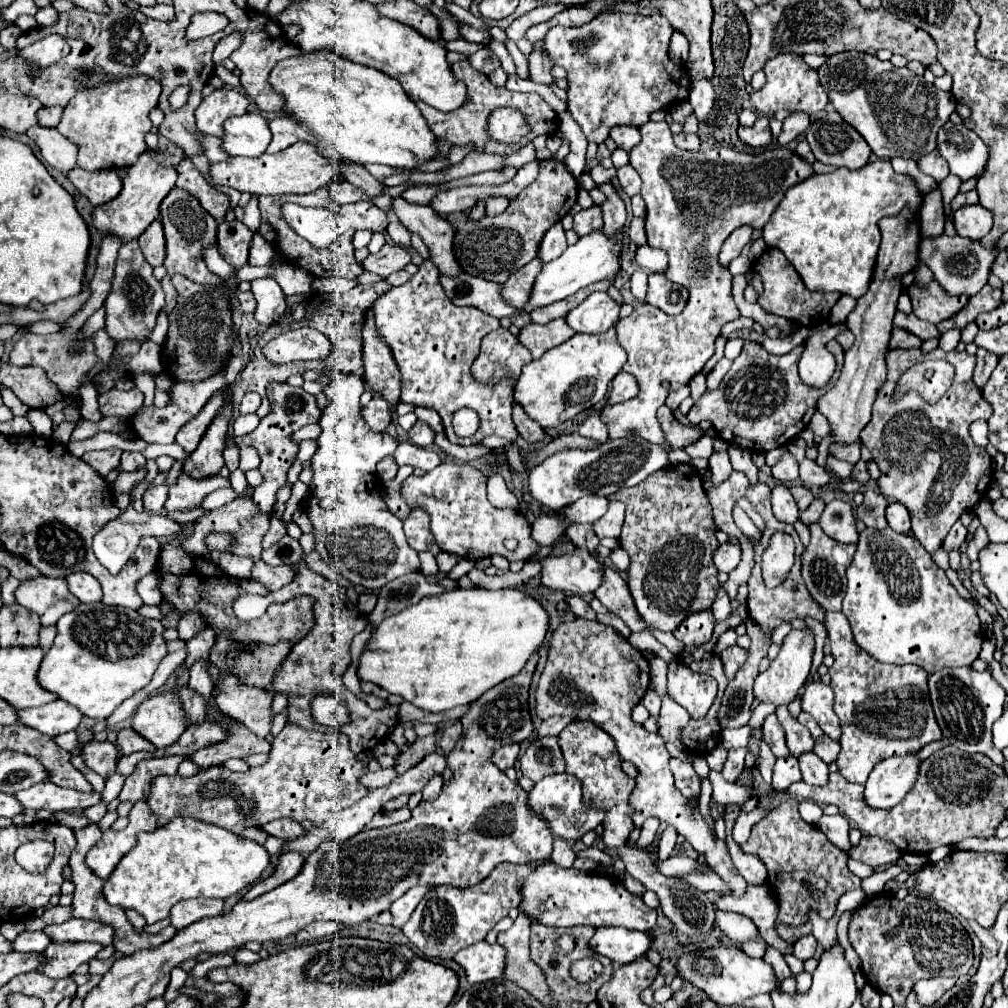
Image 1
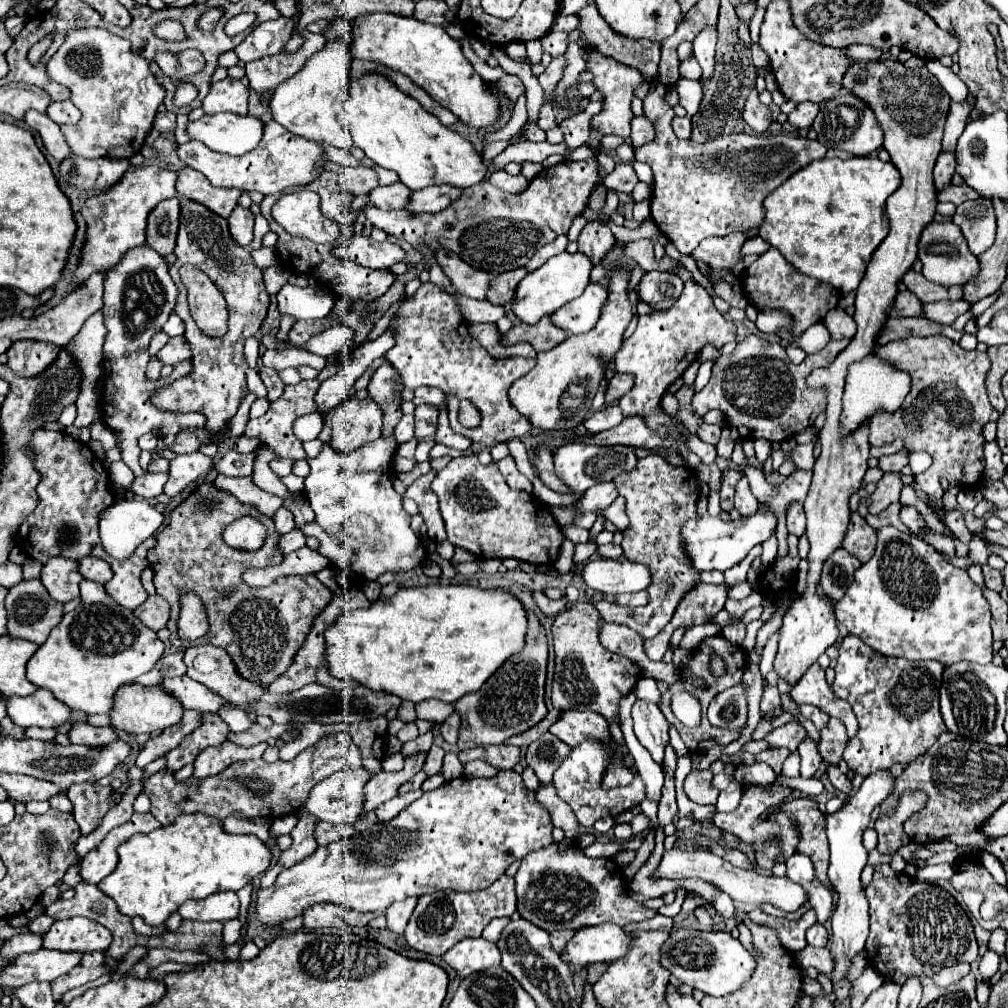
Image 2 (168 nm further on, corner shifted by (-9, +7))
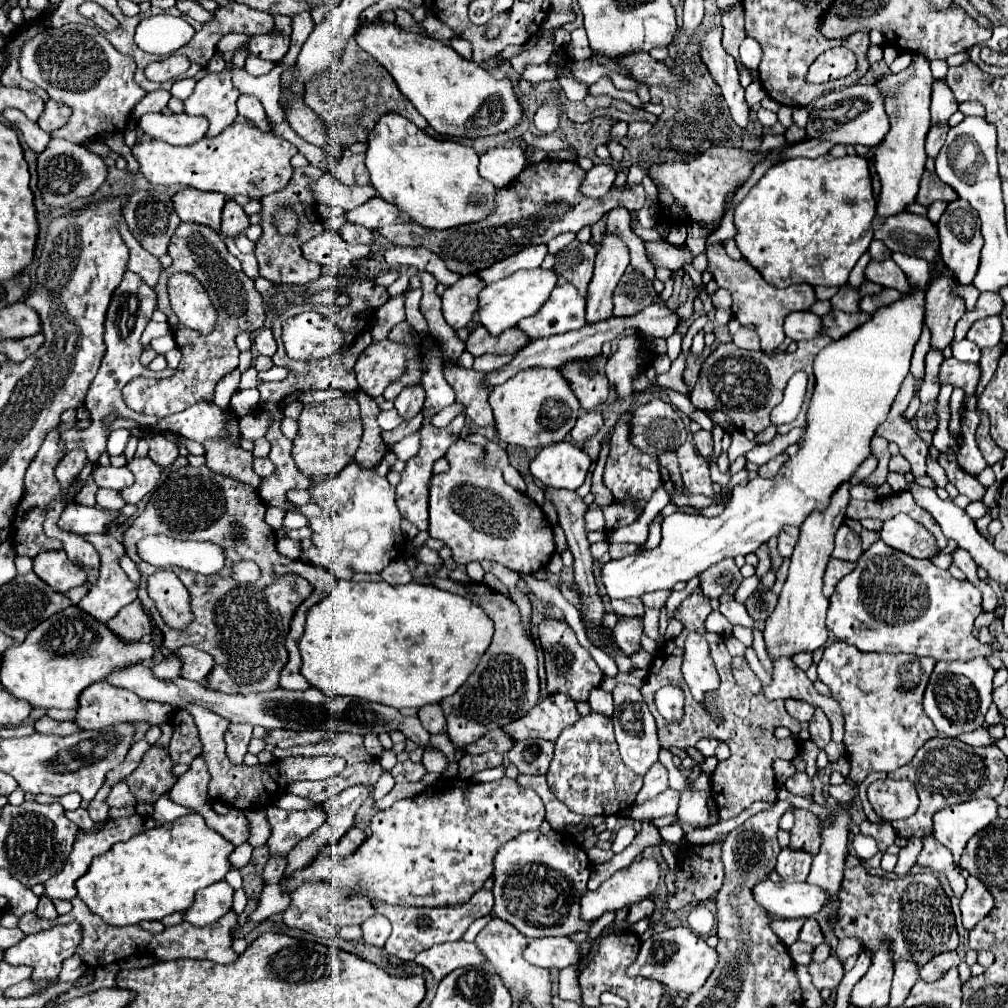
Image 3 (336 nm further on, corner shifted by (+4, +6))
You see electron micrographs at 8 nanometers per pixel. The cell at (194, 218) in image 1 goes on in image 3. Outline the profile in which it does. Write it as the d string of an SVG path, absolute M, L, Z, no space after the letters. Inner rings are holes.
M182 222L170 244L168 254L172 258L172 266L164 268L160 274L160 280L156 284L158 294L158 310L168 316L168 324L172 328L174 340L178 350L182 352L180 366L176 368L176 374L168 380L148 380L148 378L134 378L122 388L122 396L128 408L140 414L152 414L152 416L168 416L174 412L182 412L184 408L196 404L198 400L214 400L214 388L226 372L232 372L238 366L238 348L234 344L234 338L240 332L256 332L262 328L264 322L264 306L262 296L256 292L254 282L242 272L240 260L234 258L220 234L216 234L212 228L206 228L202 224L186 224ZM174 272L190 272L194 274L210 294L210 300L218 312L218 322L212 334L204 336L196 330L186 328L178 322L178 316L170 310L168 304L168 292L166 292L166 280Z

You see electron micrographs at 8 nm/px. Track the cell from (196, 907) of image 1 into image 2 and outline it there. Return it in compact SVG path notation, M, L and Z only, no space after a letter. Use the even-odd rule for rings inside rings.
M219 891L201 901L187 901L179 909L183 919L191 921L227 921L239 915L239 897L235 891Z

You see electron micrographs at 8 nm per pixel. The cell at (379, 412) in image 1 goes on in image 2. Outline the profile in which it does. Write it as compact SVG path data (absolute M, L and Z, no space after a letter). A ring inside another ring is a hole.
M347 399L325 415L331 427L329 445L341 453L351 453L381 437L383 413L371 399Z

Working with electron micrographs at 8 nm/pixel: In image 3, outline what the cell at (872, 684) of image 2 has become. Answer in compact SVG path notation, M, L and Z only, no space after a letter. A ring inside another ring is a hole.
M834 642L824 650L824 658L818 664L818 680L830 688L832 698L844 712L844 750L850 762L848 776L852 782L860 784L870 772L892 772L908 764L926 740L938 736L932 720L922 710L922 696L934 664L934 658L920 658L914 654L864 654L842 642Z

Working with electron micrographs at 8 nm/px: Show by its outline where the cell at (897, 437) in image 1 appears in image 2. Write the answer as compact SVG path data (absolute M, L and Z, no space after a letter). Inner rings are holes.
M929 335L929 337L905 337L891 341L877 349L877 355L891 361L895 367L905 369L911 375L911 391L899 411L895 415L875 415L869 423L869 443L871 445L885 445L893 439L901 437L905 439L905 449L909 451L927 451L933 457L933 465L923 473L915 477L915 489L923 499L935 499L939 501L943 497L943 487L939 483L941 477L947 481L955 481L965 487L977 487L981 483L981 475L985 469L985 457L983 457L983 425L989 421L997 421L999 413L991 407L985 391L985 379L987 371L991 367L991 361L985 353L973 349L965 351L945 335Z

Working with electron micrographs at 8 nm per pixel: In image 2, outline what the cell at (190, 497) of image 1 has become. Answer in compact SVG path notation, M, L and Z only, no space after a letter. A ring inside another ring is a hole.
M189 453L189 455L177 455L169 463L169 479L163 485L163 493L173 497L181 493L187 485L199 481L213 469L213 459L203 453Z

